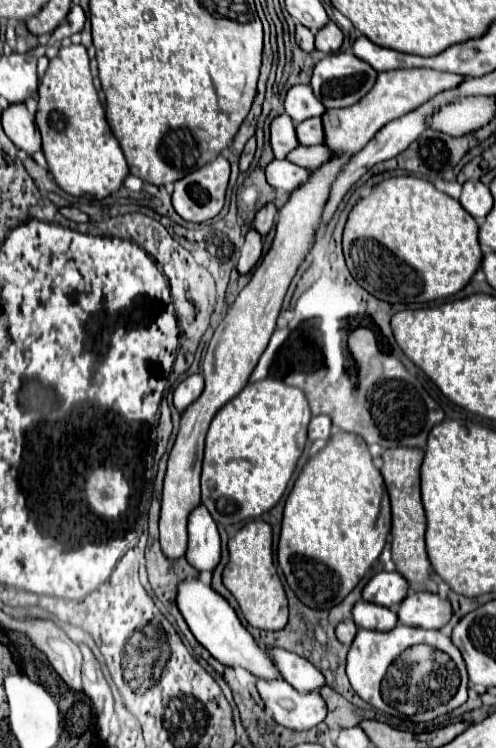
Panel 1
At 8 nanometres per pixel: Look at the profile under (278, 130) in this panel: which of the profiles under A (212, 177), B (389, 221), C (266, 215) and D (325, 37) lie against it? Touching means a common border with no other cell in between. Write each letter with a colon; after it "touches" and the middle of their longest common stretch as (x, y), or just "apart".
A: apart
B: apart
C: apart
D: apart

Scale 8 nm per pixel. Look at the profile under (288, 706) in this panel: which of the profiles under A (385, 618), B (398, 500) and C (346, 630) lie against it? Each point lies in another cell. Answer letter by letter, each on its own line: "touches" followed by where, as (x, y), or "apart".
A: apart
B: apart
C: apart

